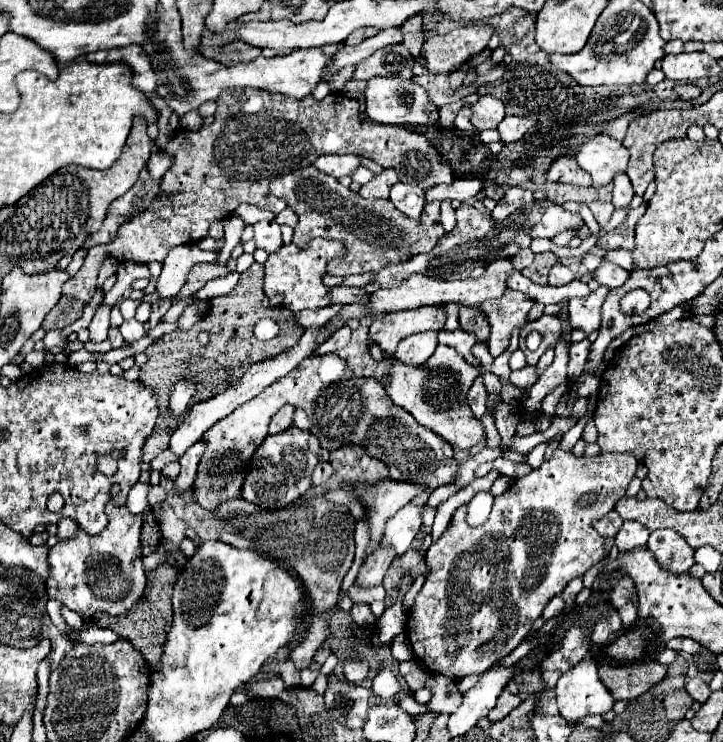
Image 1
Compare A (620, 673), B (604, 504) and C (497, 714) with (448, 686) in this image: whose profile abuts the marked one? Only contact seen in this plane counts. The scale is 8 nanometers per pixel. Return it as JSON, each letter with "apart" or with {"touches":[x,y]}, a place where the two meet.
{"A":"apart","B":{"touches":[444,676]},"C":"apart"}

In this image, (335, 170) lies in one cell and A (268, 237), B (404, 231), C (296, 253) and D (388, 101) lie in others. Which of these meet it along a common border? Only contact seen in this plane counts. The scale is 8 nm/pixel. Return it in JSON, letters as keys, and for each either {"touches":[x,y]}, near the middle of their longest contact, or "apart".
{"A":"apart","B":{"touches":[324,173]},"C":"apart","D":"apart"}

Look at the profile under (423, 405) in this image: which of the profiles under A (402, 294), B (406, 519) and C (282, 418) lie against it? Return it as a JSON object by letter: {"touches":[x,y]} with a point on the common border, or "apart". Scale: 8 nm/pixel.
{"A":"apart","B":"apart","C":"apart"}

